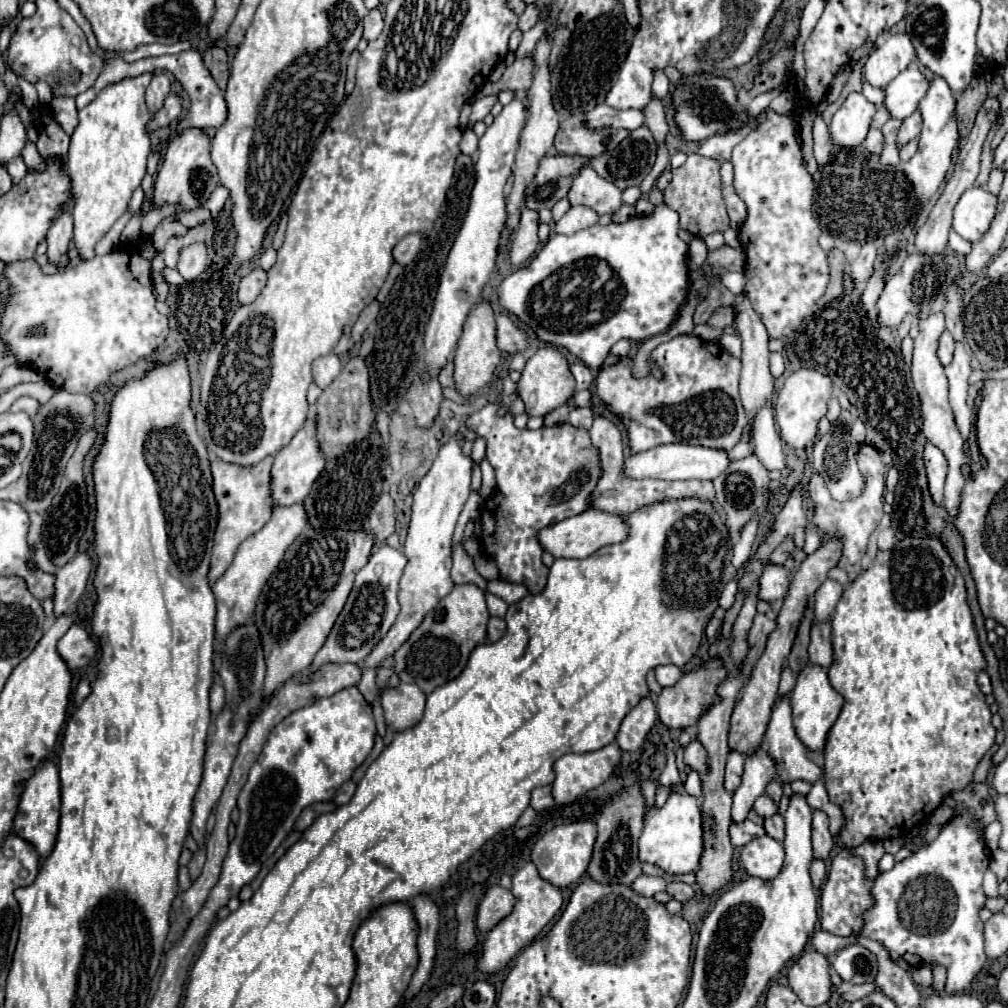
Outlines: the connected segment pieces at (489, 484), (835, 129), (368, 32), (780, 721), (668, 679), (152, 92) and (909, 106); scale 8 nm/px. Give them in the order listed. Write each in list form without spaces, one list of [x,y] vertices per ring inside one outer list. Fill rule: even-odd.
[[[486,457],[482,461],[480,469],[482,473],[482,484],[479,493],[485,500],[487,500],[496,490],[495,473]]]
[[[849,93],[845,103],[833,115],[829,125],[833,143],[841,147],[857,147],[863,143],[869,123],[875,115],[875,105],[867,101],[861,93]]]
[[[373,9],[365,19],[363,19],[363,37],[367,41],[373,41],[381,35],[383,31],[383,15],[379,9]]]
[[[787,695],[777,699],[763,739],[767,741],[769,755],[775,759],[777,771],[785,783],[791,783],[793,779],[803,779],[813,783],[819,779],[821,769],[807,759],[807,747],[795,735],[795,727],[791,721],[791,705]]]
[[[663,665],[663,667],[657,667],[655,673],[657,673],[657,681],[661,687],[671,687],[683,675],[683,669],[679,669],[675,665]]]
[[[153,73],[153,79],[147,87],[147,95],[145,95],[145,101],[147,101],[147,107],[149,111],[157,111],[163,107],[163,101],[165,97],[169,95],[169,77],[165,73]]]
[[[909,65],[905,71],[901,71],[887,87],[885,87],[885,109],[889,111],[891,119],[905,119],[909,117],[919,101],[925,97],[929,87],[927,75],[915,67]]]

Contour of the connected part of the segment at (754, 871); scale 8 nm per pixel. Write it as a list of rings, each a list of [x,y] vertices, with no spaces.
[[[769,835],[751,839],[741,849],[741,863],[753,877],[775,879],[783,867],[783,845]]]

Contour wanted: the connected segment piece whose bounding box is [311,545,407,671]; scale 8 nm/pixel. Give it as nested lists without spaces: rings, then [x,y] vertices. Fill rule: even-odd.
[[[381,545],[373,551],[373,555],[369,557],[369,563],[357,573],[353,591],[343,611],[339,613],[327,641],[317,651],[311,663],[311,671],[317,671],[319,667],[327,663],[359,663],[371,653],[371,649],[383,639],[383,635],[389,631],[395,617],[399,615],[397,591],[399,591],[399,579],[401,579],[405,563],[407,563],[407,557],[399,549],[393,549],[389,545]]]

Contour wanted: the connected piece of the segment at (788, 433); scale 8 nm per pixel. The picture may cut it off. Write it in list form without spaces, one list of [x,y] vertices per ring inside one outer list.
[[[799,369],[785,379],[775,401],[775,423],[785,443],[793,449],[803,449],[817,435],[817,423],[827,413],[827,399],[831,397],[831,379],[815,369]]]

